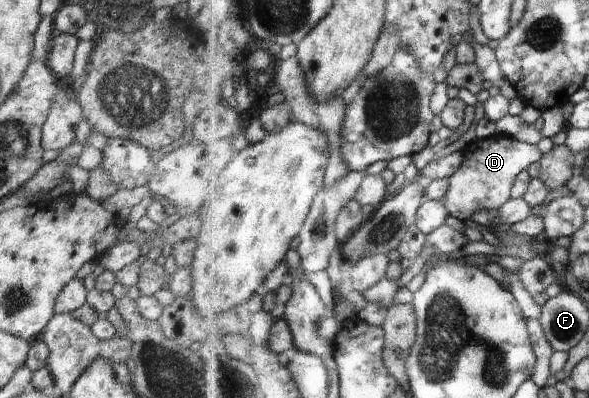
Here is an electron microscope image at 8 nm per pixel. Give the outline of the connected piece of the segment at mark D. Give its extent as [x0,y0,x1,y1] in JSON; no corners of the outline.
[444,134,544,224]

